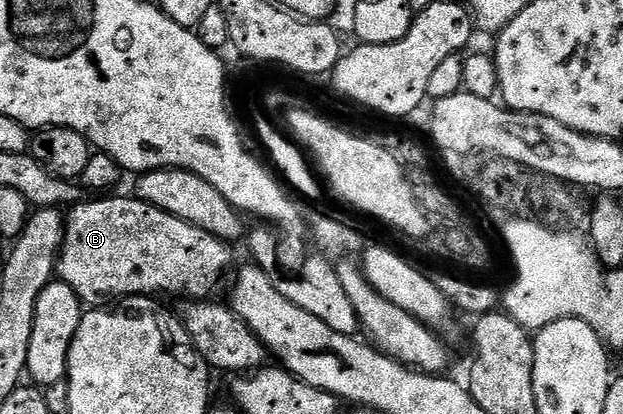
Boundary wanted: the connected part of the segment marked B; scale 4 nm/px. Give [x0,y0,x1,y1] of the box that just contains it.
[56,196,233,304]

